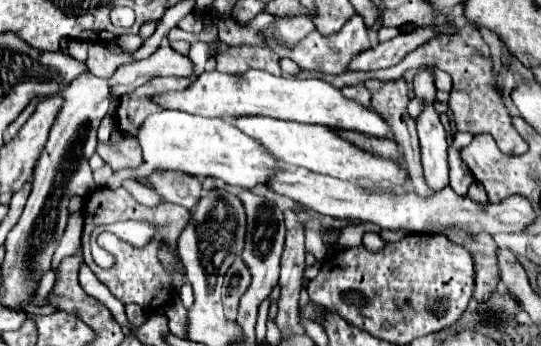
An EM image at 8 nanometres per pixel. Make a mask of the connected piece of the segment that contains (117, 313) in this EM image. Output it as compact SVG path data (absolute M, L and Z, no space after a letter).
M86 264L80 268L80 286L84 288L84 292L86 292L88 296L100 300L100 302L102 302L102 304L114 314L114 318L118 320L120 326L128 326L128 328L132 328L130 322L126 322L124 304L118 302L118 300L110 294L110 290L106 290L106 286L104 286L104 284L92 274L92 270L90 270Z

